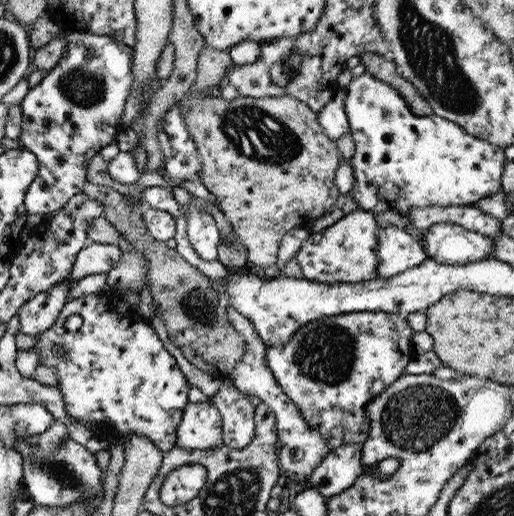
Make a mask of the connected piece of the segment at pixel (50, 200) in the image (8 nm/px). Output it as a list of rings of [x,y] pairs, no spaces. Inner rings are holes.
[[[66,32],[63,38],[66,43],[56,66],[42,75],[40,82],[30,88],[19,103],[22,130],[16,139],[20,148],[32,152],[38,161],[36,176],[23,196],[27,214],[52,214],[63,208],[71,196],[82,193],[88,161],[101,148],[113,143],[119,132],[118,119],[124,111],[124,102],[132,84],[131,47],[112,40],[110,36],[84,32]]]

